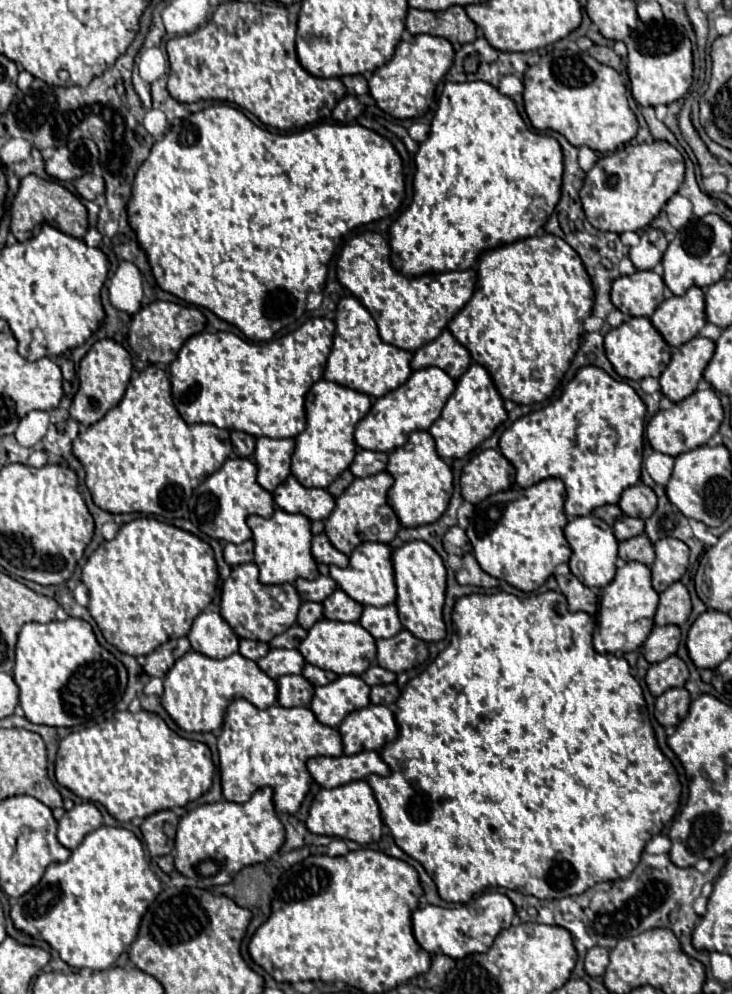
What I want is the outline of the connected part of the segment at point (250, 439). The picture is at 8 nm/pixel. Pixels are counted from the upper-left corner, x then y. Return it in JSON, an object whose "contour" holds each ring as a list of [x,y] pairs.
{"contour":[[[230,432],[230,440],[232,440],[232,450],[236,456],[250,458],[254,454],[254,444],[256,444],[254,436],[246,432]]]}

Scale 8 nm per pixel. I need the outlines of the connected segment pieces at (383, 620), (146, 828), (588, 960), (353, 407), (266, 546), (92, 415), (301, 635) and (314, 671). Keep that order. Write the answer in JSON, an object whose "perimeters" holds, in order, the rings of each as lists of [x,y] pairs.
{"perimeters":[[[[386,604],[382,608],[364,606],[364,612],[362,612],[358,622],[374,638],[392,638],[394,634],[398,634],[402,630],[398,610],[394,604]]],[[[162,810],[144,818],[144,822],[140,824],[140,832],[148,848],[148,854],[152,858],[172,854],[176,826],[178,826],[178,816],[172,810]]],[[[602,946],[590,948],[584,958],[586,974],[592,978],[600,978],[604,974],[606,966],[608,966],[608,948],[602,948]]],[[[318,380],[306,394],[306,428],[304,432],[300,432],[294,442],[294,454],[292,454],[292,474],[298,478],[298,482],[306,488],[328,488],[330,482],[334,482],[352,462],[354,454],[356,454],[356,444],[354,444],[354,426],[360,418],[364,418],[370,410],[372,402],[370,396],[360,394],[356,390],[350,390],[346,386],[340,386],[336,382],[328,382],[328,380]]],[[[274,510],[270,518],[248,516],[248,526],[252,530],[254,540],[254,564],[260,570],[262,584],[286,584],[296,578],[314,580],[318,576],[316,562],[310,554],[310,520],[302,514],[288,514],[284,510]]],[[[110,338],[98,340],[88,350],[88,354],[80,360],[80,370],[78,370],[80,388],[70,404],[70,416],[84,426],[98,422],[110,408],[114,408],[122,400],[124,390],[130,380],[130,374],[132,374],[130,354],[118,342],[114,342]]],[[[294,624],[294,626],[290,626],[286,632],[278,634],[276,638],[272,638],[272,640],[268,642],[268,646],[270,646],[270,648],[296,648],[304,638],[306,638],[306,630],[300,628],[298,624]]],[[[306,664],[306,666],[304,666],[302,676],[304,676],[312,686],[324,686],[324,684],[328,684],[328,682],[332,682],[332,680],[338,678],[334,672],[326,672],[326,670],[316,668],[316,666],[312,666],[312,664]]]]}

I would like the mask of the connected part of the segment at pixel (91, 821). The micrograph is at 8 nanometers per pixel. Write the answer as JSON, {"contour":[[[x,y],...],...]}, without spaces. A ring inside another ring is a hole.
{"contour":[[[92,802],[76,804],[58,822],[58,842],[64,848],[74,850],[88,832],[100,826],[102,826],[102,814]]]}

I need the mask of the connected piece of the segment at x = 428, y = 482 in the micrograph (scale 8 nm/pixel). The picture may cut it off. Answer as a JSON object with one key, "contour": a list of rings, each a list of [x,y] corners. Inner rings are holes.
{"contour":[[[412,432],[406,444],[390,452],[386,472],[394,478],[394,484],[388,490],[388,504],[396,512],[402,526],[414,528],[422,524],[432,524],[444,514],[454,490],[454,478],[450,466],[436,454],[434,438],[430,436],[430,432]]]}

